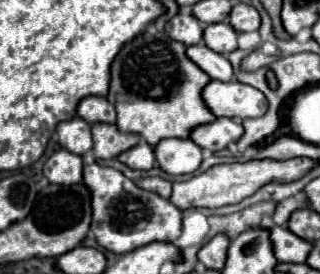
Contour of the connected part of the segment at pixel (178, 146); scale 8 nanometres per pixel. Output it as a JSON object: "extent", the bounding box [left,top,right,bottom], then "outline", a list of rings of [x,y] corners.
{"extent":[155,140,203,174],"outline":[[[161,140],[155,156],[167,174],[193,174],[203,162],[203,150],[193,140]]]}

